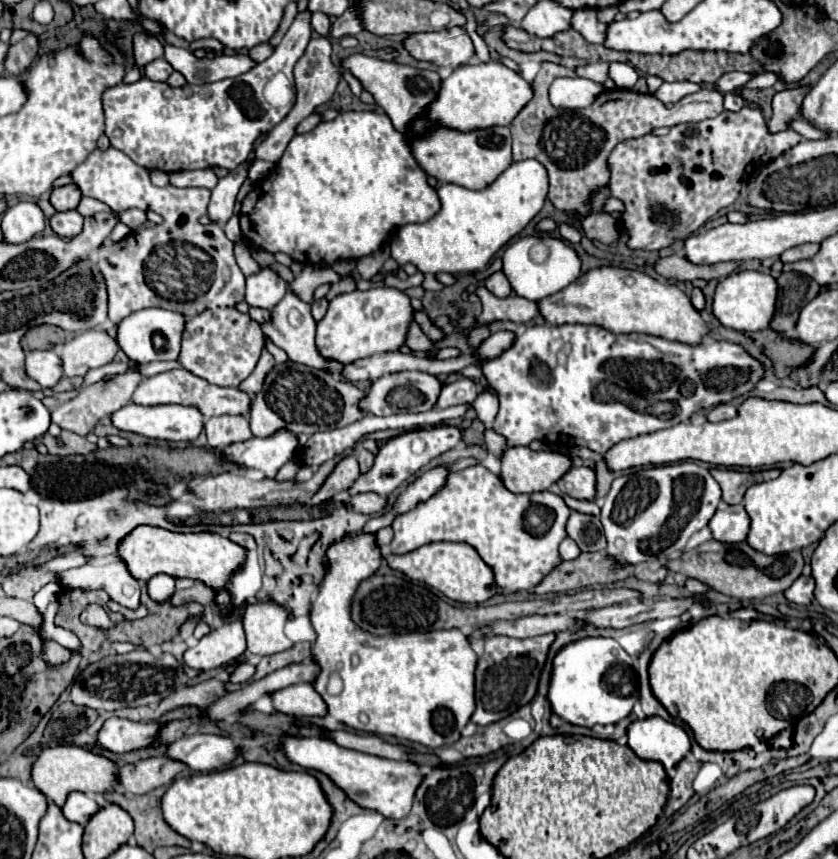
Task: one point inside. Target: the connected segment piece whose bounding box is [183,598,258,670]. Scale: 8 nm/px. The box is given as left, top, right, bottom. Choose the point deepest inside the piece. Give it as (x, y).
(224, 644)

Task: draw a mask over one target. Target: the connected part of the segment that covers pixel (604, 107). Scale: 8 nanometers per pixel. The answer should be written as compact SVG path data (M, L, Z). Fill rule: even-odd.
M545 62L541 66L539 76L535 78L533 86L533 100L515 116L511 122L511 136L513 136L513 162L519 160L539 160L547 172L549 172L549 200L557 210L567 212L569 216L583 220L591 210L591 198L609 182L607 174L607 154L623 140L641 138L649 134L655 128L663 126L675 126L681 122L701 122L707 118L719 116L723 108L723 94L703 88L695 94L689 94L681 98L677 104L667 108L651 94L639 94L635 90L603 90L597 100L585 108L585 112L579 112L579 122L583 128L577 128L577 122L569 122L569 128L563 130L557 128L557 132L549 132L549 128L555 122L563 122L563 114L557 112L547 98L547 90L551 82L559 76L573 76L573 70L565 66L557 66L551 62ZM583 140L583 142L581 142Z

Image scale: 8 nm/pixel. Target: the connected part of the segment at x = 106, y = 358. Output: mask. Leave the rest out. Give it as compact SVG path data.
M83 332L63 344L63 376L85 376L89 370L109 364L119 346L107 332Z

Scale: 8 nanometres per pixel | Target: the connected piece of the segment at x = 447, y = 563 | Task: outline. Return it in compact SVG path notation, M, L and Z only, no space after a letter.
M431 542L407 554L399 554L399 556L389 554L385 556L385 560L393 570L403 572L411 580L429 584L437 588L441 594L445 594L447 598L457 600L457 602L481 604L497 592L491 568L479 558L473 546L463 544L463 542Z

